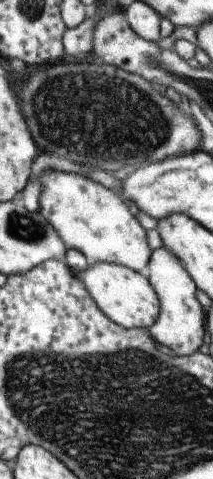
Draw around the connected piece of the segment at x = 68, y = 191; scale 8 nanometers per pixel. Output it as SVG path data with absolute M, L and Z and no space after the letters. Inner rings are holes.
M44 169L39 176L40 194L37 213L53 227L66 250L74 249L84 255L88 265L99 262L122 265L138 272L145 272L151 248L146 240L145 230L136 221L133 211L114 191L78 173L55 169Z

